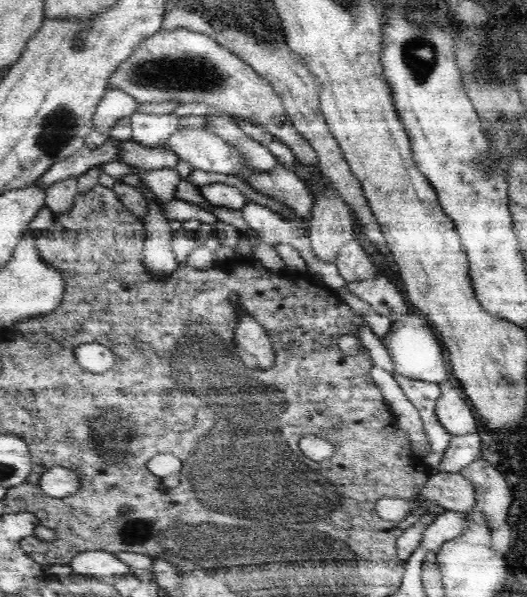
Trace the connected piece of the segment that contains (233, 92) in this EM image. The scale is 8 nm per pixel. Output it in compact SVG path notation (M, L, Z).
M189 29L174 31L160 30L149 37L133 51L131 57L125 59L114 71L107 83L109 89L119 89L133 97L140 105L151 103L205 103L227 115L241 117L256 123L260 127L286 143L294 153L296 161L309 166L318 165L318 157L309 140L305 139L293 125L287 115L280 96L274 91L269 80L259 75L247 62L231 52L219 42L209 39L203 33L193 33Z

